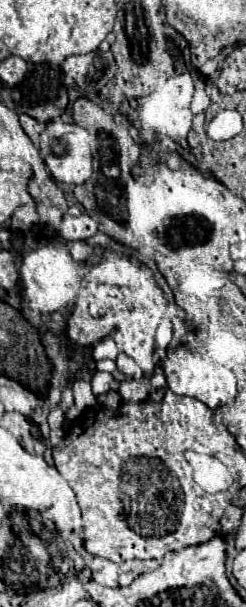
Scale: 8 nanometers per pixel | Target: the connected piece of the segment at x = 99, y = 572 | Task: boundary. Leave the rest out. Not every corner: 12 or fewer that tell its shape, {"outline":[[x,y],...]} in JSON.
{"outline":[[95,557],[89,561],[93,581],[117,587],[119,565]]}

